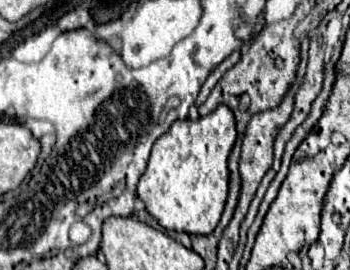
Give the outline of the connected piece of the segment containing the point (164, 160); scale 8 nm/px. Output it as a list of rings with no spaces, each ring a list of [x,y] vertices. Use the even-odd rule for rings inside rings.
[[[219,106],[215,112],[191,122],[175,122],[159,142],[155,142],[147,170],[143,178],[139,180],[137,186],[137,196],[145,202],[147,212],[159,220],[159,224],[165,230],[175,230],[175,232],[185,232],[193,236],[209,236],[215,226],[219,224],[219,218],[223,214],[227,194],[229,194],[229,168],[227,168],[227,158],[235,146],[237,140],[237,126],[235,126],[235,116],[227,106]]]

